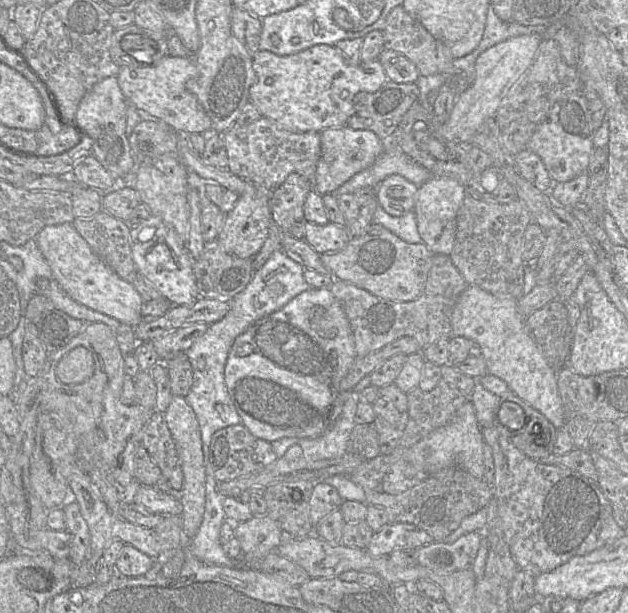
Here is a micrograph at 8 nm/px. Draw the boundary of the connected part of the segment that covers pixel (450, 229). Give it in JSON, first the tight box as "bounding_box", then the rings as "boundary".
{"bounding_box":[413,175,466,255],"boundary":[[[435,175],[419,186],[413,212],[417,218],[417,229],[422,242],[434,255],[451,254],[455,242],[457,213],[466,194],[464,186],[445,175]]]}

